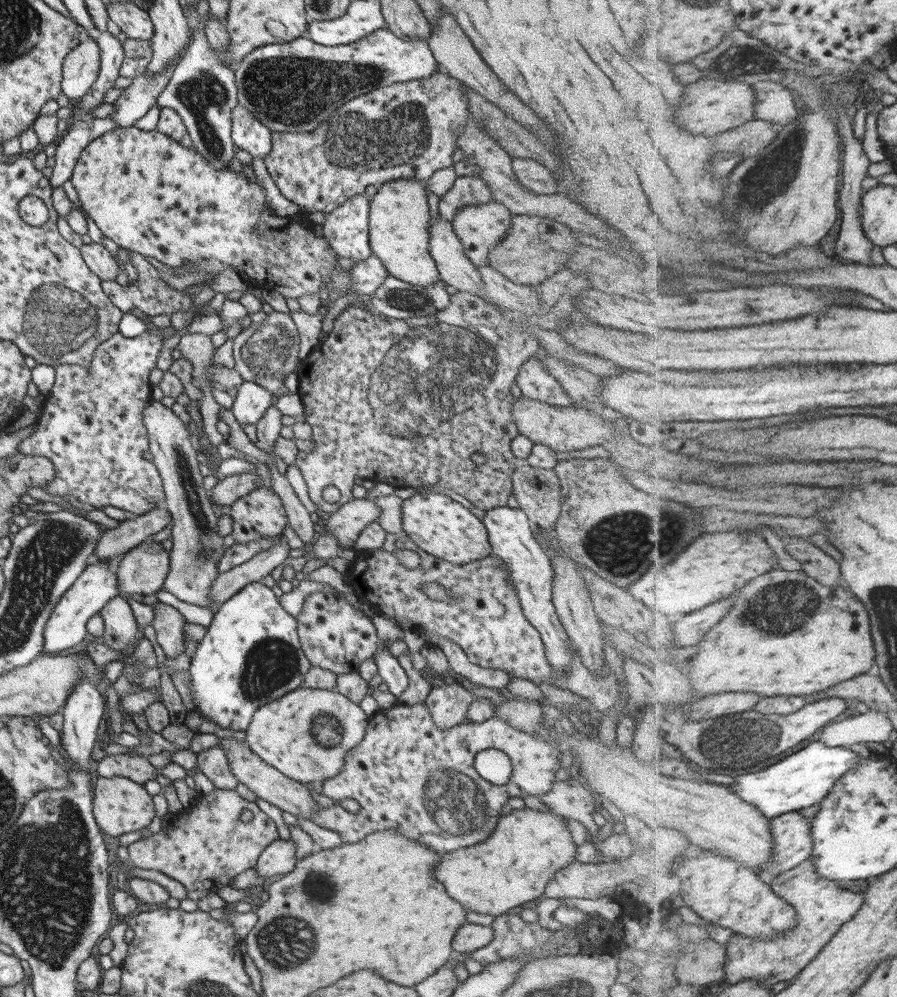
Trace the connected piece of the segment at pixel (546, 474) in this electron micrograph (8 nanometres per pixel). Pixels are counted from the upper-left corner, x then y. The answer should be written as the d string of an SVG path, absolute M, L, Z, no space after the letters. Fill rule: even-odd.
M519 463L511 474L512 492L518 507L527 515L529 524L543 530L553 530L553 524L560 513L560 484L552 469L541 469Z

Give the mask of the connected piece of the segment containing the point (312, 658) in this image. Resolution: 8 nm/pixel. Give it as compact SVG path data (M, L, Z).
M313 592L305 596L303 609L295 616L297 636L303 654L313 667L337 674L357 671L360 662L371 658L378 648L378 638L372 620L353 609L334 592Z

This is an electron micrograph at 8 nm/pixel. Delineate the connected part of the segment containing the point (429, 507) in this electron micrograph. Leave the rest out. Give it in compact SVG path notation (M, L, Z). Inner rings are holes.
M415 493L402 500L400 513L403 534L415 546L431 556L460 565L491 555L486 528L481 519L446 495Z

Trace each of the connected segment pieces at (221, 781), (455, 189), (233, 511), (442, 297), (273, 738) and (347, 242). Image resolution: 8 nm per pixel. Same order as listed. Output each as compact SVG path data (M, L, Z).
M209 747L196 754L196 768L213 784L215 789L234 790L238 780L230 772L223 748Z
M464 175L457 177L443 196L439 196L438 214L451 224L460 208L492 201L489 187L479 177Z
M260 487L253 492L242 496L232 502L226 511L232 520L231 538L235 544L243 544L252 540L266 538L280 534L283 526L287 524L286 512L282 507L281 499L269 487Z
M387 276L372 292L371 310L387 318L405 319L427 317L449 304L449 295L443 281L428 287L407 284L398 278Z
M297 687L283 696L262 704L251 717L245 732L245 743L261 760L282 772L287 778L301 784L323 782L335 776L343 766L345 753L359 744L369 717L361 711L357 703L335 690Z
M362 193L326 213L323 224L320 224L322 235L338 257L350 258L358 263L372 254L368 243L368 212L369 201Z

